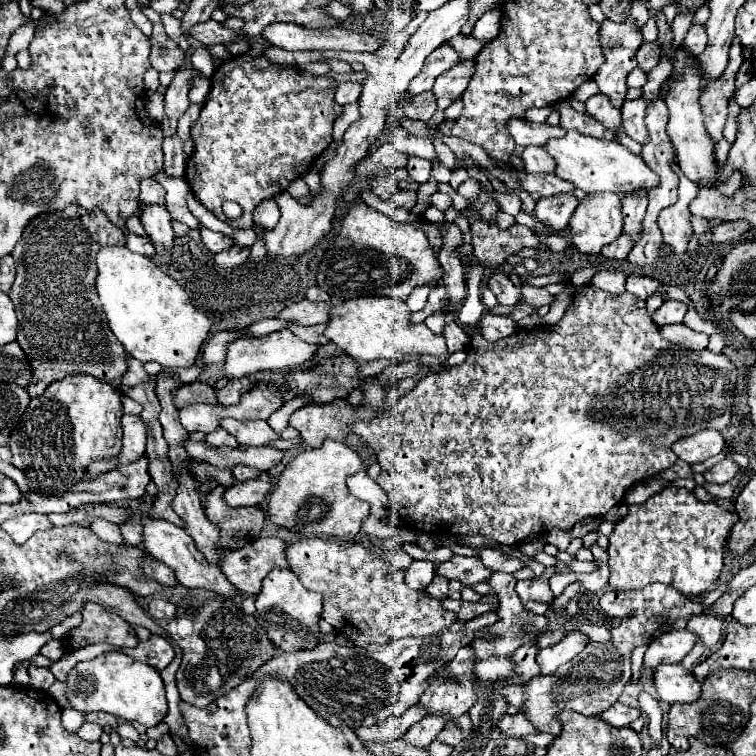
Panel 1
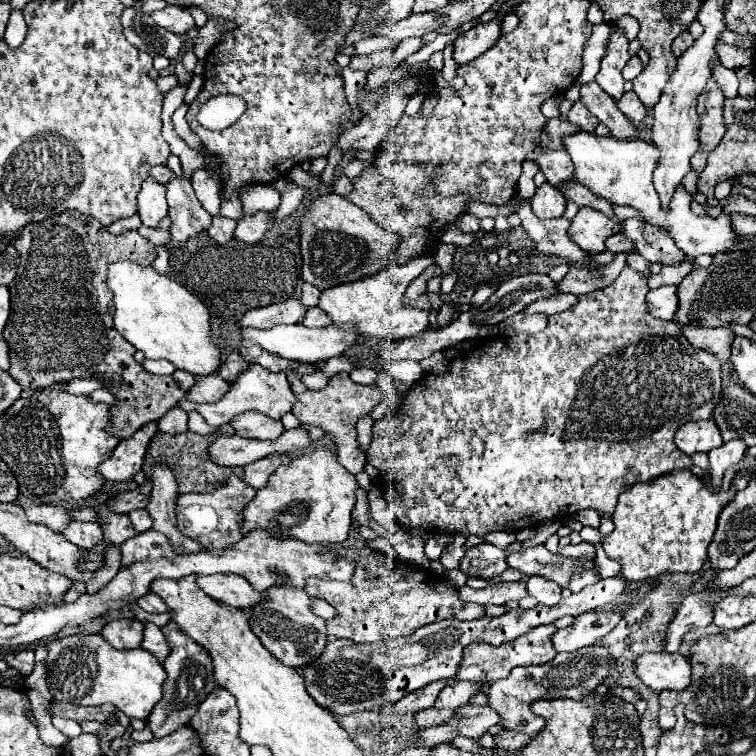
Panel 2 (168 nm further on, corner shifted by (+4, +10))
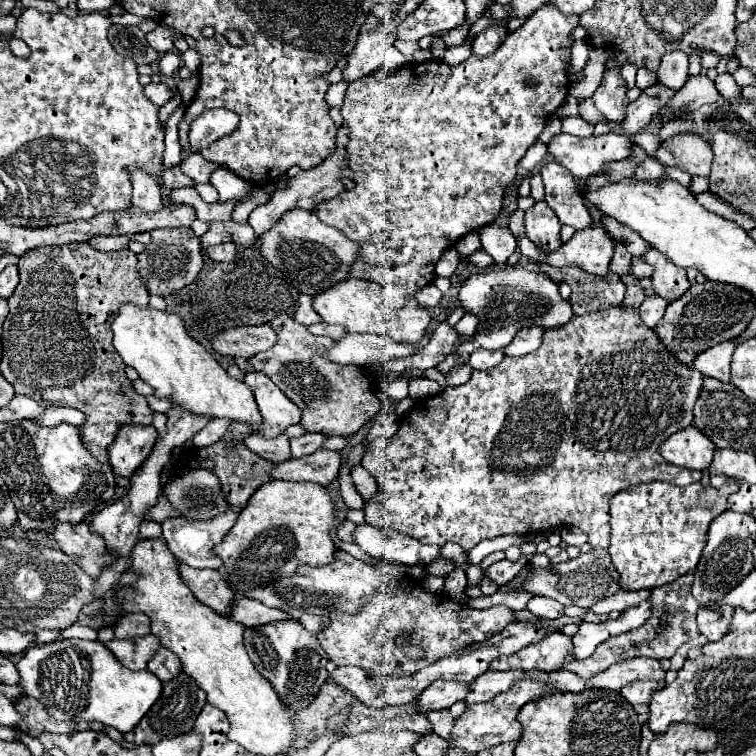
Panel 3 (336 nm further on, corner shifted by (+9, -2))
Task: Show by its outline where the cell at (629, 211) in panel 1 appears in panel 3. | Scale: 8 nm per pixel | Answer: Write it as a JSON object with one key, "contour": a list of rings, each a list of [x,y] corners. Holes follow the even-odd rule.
{"contour":[[[648,248],[648,252],[642,256],[642,260],[654,268],[654,274],[650,280],[652,280],[652,286],[658,296],[664,296],[666,300],[676,300],[678,296],[682,296],[682,292],[686,292],[690,288],[686,270],[674,266],[654,248]]]}

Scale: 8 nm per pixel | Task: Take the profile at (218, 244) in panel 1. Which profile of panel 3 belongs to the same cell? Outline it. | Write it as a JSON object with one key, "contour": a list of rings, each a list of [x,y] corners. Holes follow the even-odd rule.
{"contour":[[[226,242],[226,244],[216,244],[216,246],[206,248],[206,254],[208,254],[212,260],[218,260],[218,262],[234,260],[236,246],[234,246],[234,244],[230,244],[230,242]]]}

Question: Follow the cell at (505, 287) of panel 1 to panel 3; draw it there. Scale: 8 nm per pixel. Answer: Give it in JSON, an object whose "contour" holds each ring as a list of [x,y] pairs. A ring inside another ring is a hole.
{"contour":[[[466,312],[464,318],[454,326],[458,334],[466,334],[466,336],[472,336],[476,332],[476,326],[478,326],[478,316],[472,314],[472,312]]]}

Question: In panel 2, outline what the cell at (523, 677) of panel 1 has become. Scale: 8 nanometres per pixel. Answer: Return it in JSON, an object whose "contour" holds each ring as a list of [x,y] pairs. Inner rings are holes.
{"contour":[[[539,626],[535,630],[531,630],[529,634],[519,636],[513,642],[501,644],[497,648],[493,648],[491,644],[471,644],[465,648],[465,656],[461,662],[461,668],[457,672],[457,680],[471,680],[471,682],[495,682],[503,676],[507,676],[515,666],[529,666],[529,664],[545,664],[549,660],[555,658],[557,650],[551,644],[551,636],[557,628],[551,626]]]}

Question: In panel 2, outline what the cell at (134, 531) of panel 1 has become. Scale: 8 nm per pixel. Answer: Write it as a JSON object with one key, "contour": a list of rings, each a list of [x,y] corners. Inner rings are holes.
{"contour":[[[133,510],[131,514],[129,514],[129,518],[131,518],[131,522],[133,522],[133,528],[137,530],[137,532],[147,532],[149,528],[151,528],[151,516],[145,512],[145,510]]]}

